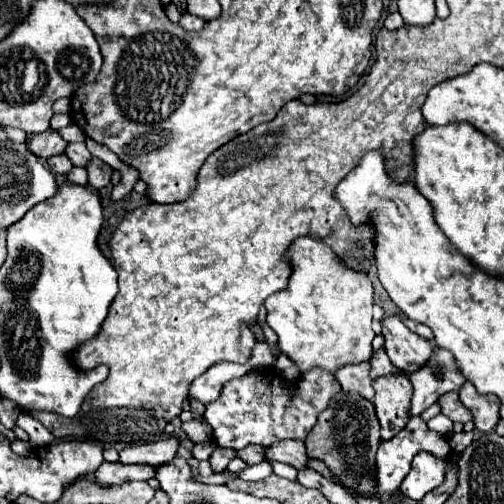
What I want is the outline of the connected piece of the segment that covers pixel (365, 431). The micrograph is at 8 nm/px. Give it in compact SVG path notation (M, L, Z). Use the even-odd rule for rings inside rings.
M338 392L328 408L318 416L314 430L306 440L308 458L322 460L336 482L352 496L374 498L376 488L376 450L380 446L380 424L374 412L374 404L354 392Z

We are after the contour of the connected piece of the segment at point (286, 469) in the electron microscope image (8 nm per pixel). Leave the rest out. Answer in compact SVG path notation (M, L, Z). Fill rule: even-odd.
M272 462L272 468L274 468L274 472L278 476L288 478L288 480L296 480L296 476L298 476L298 470L296 468L292 468L288 464L282 464L282 462Z

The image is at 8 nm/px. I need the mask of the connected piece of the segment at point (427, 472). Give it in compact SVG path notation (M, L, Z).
M420 452L412 460L412 470L400 484L400 492L408 498L424 498L430 490L444 482L448 460L434 460L428 452Z

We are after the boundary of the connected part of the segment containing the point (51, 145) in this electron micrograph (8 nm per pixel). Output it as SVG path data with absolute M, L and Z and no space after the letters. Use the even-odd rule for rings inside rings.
M48 128L46 132L32 134L28 136L28 148L38 156L38 158L50 158L54 154L62 154L66 148L64 138L58 134L58 130Z

